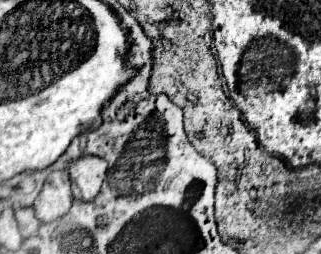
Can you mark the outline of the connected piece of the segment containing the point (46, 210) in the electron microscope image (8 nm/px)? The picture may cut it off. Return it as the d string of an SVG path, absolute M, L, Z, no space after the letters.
M65 170L51 172L43 184L43 190L33 202L33 210L41 222L51 222L67 214L71 202L73 198L71 198L71 184L67 172Z

